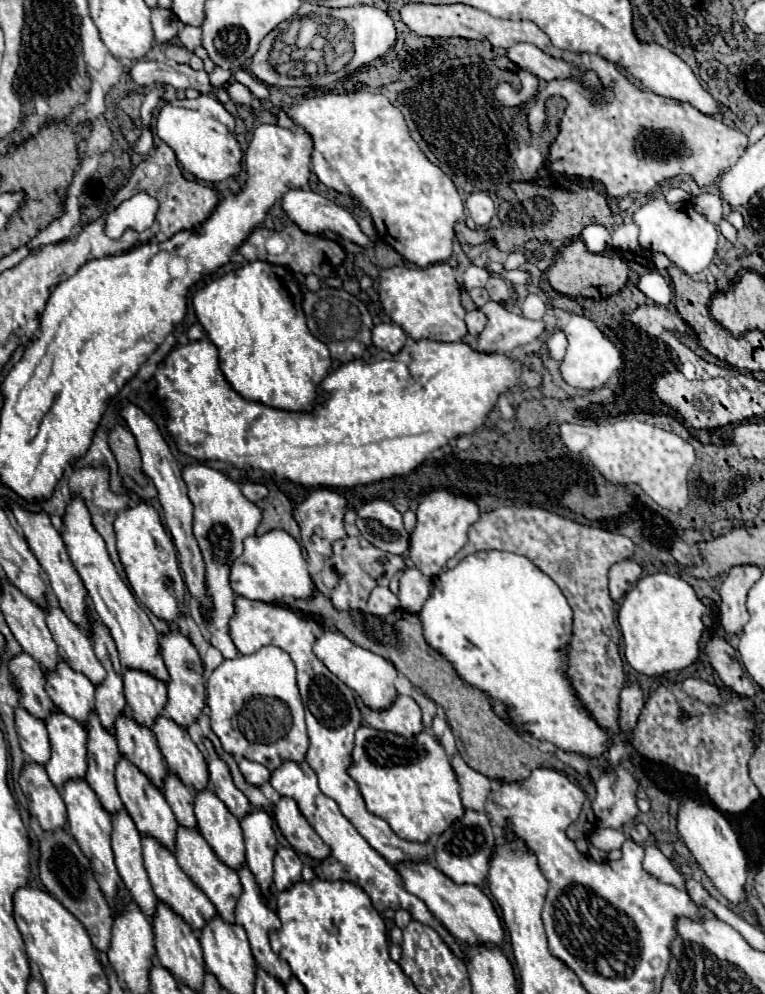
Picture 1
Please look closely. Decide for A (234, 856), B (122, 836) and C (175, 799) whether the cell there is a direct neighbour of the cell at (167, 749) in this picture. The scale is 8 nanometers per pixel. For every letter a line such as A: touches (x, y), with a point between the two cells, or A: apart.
A: touches (201, 788)
B: apart
C: touches (180, 778)

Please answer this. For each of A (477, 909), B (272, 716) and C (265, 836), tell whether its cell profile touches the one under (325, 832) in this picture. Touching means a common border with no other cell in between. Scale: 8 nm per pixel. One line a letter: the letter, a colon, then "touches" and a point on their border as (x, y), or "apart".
A: touches (425, 905)
B: touches (288, 759)
C: apart

